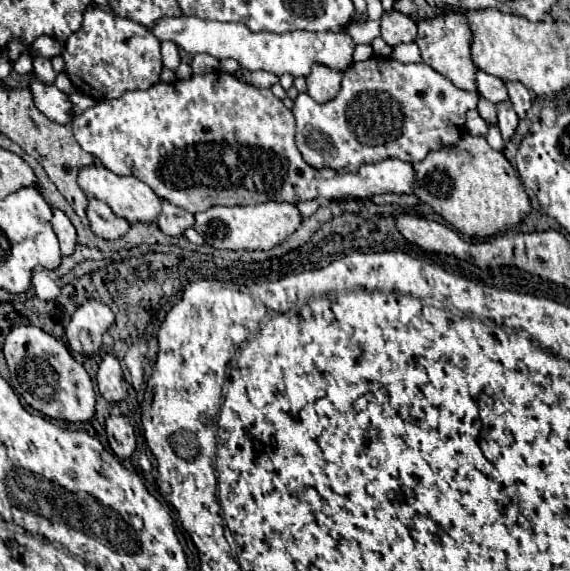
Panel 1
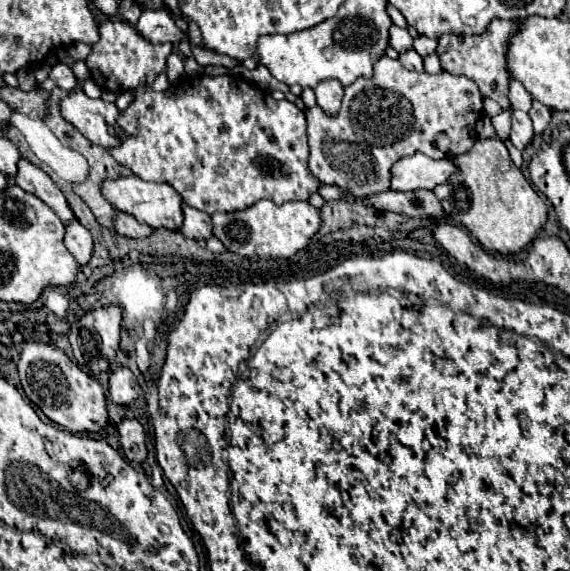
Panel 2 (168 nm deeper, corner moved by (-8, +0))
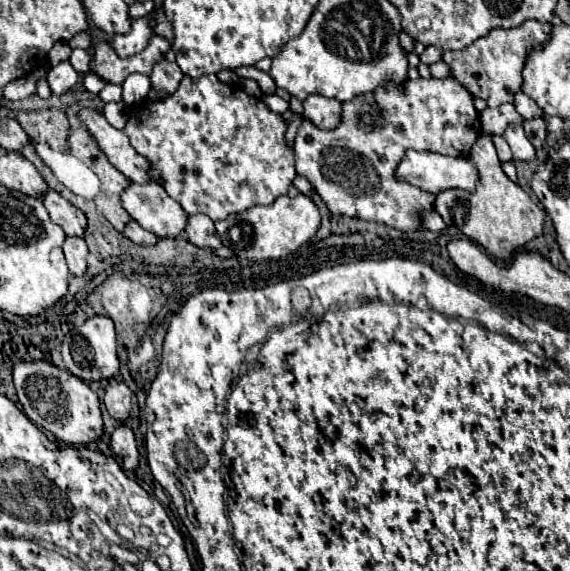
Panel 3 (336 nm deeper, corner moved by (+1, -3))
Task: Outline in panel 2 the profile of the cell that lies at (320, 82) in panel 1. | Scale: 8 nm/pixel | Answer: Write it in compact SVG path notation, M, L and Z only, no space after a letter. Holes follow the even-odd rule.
M335 79L321 81L315 87L315 95L317 95L317 105L325 113L337 115L337 111L341 109L341 99L343 99L343 85L339 85L339 81Z

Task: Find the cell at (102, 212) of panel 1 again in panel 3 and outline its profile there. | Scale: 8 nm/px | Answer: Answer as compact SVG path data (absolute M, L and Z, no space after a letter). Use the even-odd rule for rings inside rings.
M130 220L130 224L126 224L124 232L122 232L128 240L132 240L134 244L156 244L158 242L158 236L144 230L136 220Z

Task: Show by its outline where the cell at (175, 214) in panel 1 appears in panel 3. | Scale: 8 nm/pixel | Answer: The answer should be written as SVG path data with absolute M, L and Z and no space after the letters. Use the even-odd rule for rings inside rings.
M194 214L188 218L186 222L186 236L192 244L196 244L198 248L218 248L220 238L214 230L214 222L206 216L206 214Z

